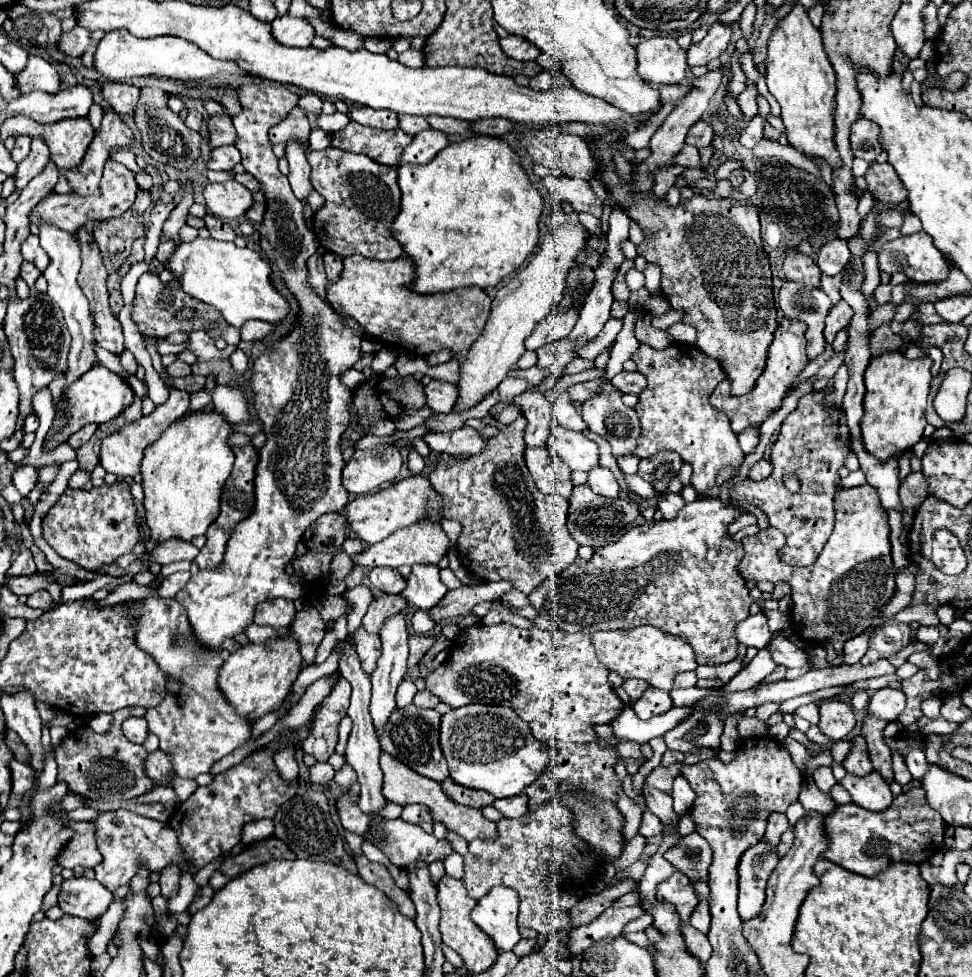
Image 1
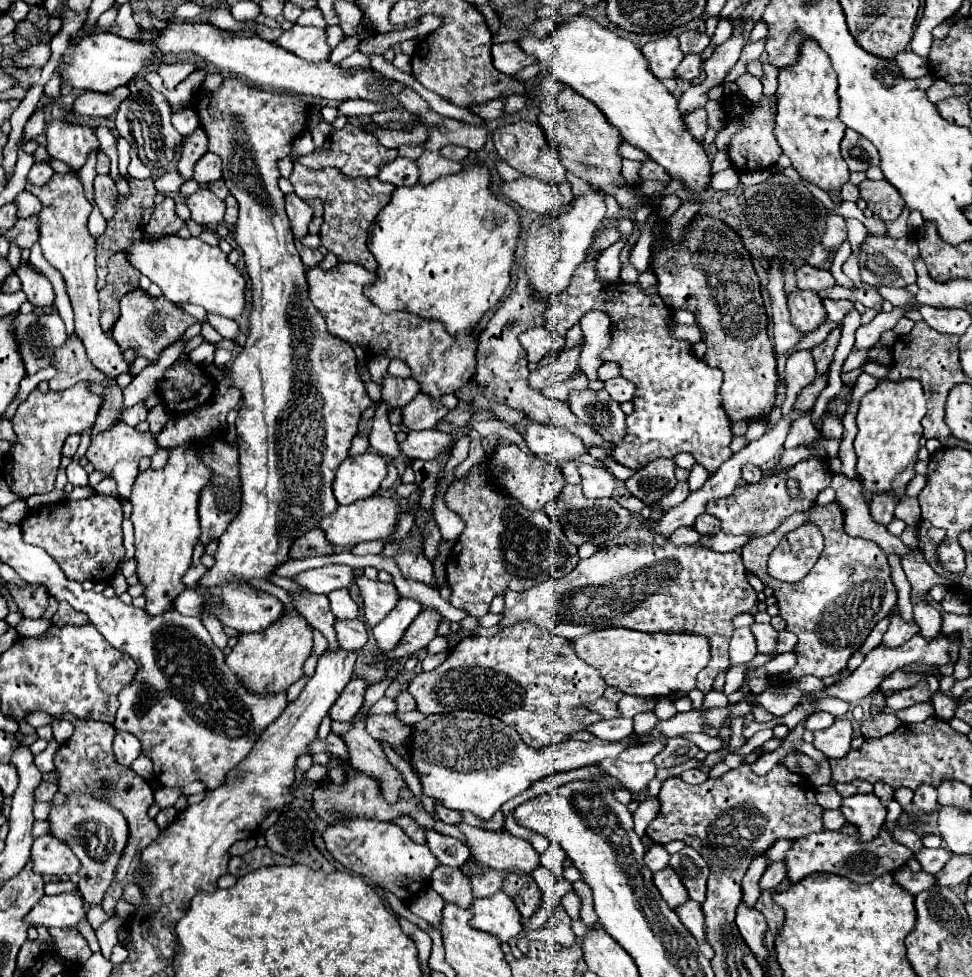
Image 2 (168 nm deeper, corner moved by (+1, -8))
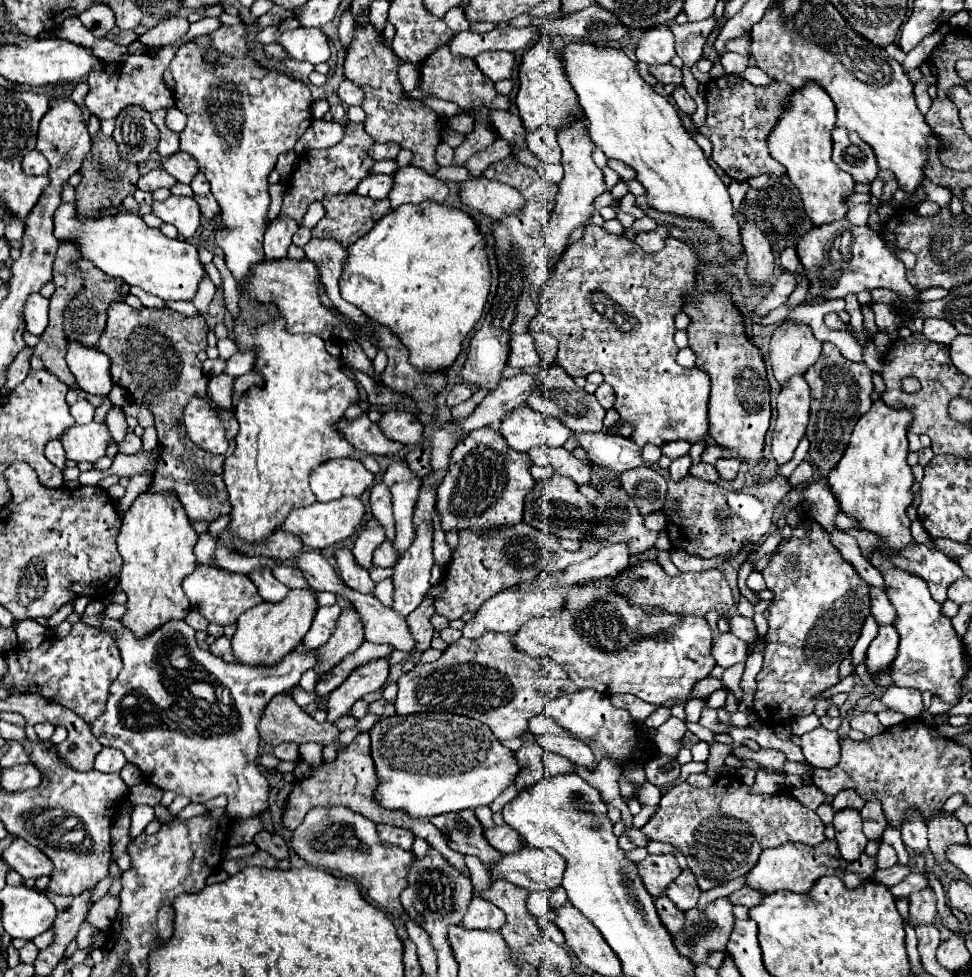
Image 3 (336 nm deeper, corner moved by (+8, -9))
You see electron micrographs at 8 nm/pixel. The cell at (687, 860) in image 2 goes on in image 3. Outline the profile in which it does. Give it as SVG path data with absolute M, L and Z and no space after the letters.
M684 868L682 874L674 880L674 884L670 884L670 892L666 894L678 908L682 908L684 912L686 910L692 910L698 902L698 896L700 896L700 888L696 884L696 878L692 876L692 870L690 868Z

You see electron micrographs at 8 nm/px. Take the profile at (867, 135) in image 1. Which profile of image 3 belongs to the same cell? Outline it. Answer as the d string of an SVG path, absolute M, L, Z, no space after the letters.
M834 128L832 132L834 152L832 160L834 164L848 172L856 182L870 184L878 174L878 164L872 148L862 142L854 132L844 128Z

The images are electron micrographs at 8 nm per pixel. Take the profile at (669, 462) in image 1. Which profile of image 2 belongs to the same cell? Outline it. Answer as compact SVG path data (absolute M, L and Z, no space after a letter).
M653 459L633 477L629 477L625 485L633 497L641 499L645 505L653 505L675 487L677 479L673 469L675 463L671 459Z

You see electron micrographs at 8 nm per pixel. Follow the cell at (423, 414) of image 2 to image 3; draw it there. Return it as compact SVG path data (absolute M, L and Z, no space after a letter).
M406 410L384 412L378 426L382 428L382 432L390 440L396 440L396 442L402 442L402 444L412 444L412 446L418 444L422 440L422 434L424 434L422 422Z

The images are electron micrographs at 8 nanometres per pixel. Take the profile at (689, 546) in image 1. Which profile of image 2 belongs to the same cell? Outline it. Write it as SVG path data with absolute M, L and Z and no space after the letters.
M667 541L665 547L655 545L617 545L611 549L597 551L589 559L581 559L577 567L561 577L543 581L527 591L505 591L505 609L501 613L501 627L513 625L517 621L531 621L537 627L551 631L561 639L577 639L589 631L603 627L627 627L635 631L695 631L709 637L711 643L711 661L697 675L697 689L709 693L713 681L719 673L729 667L729 639L733 635L731 619L739 613L749 613L757 603L755 589L745 579L745 567L740 554L736 552L715 553L695 545L673 545Z

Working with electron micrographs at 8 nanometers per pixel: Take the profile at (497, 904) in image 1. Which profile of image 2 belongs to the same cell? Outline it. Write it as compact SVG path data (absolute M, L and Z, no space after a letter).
M497 891L491 897L473 901L473 917L469 925L507 943L521 933L521 915L515 903L505 893Z

